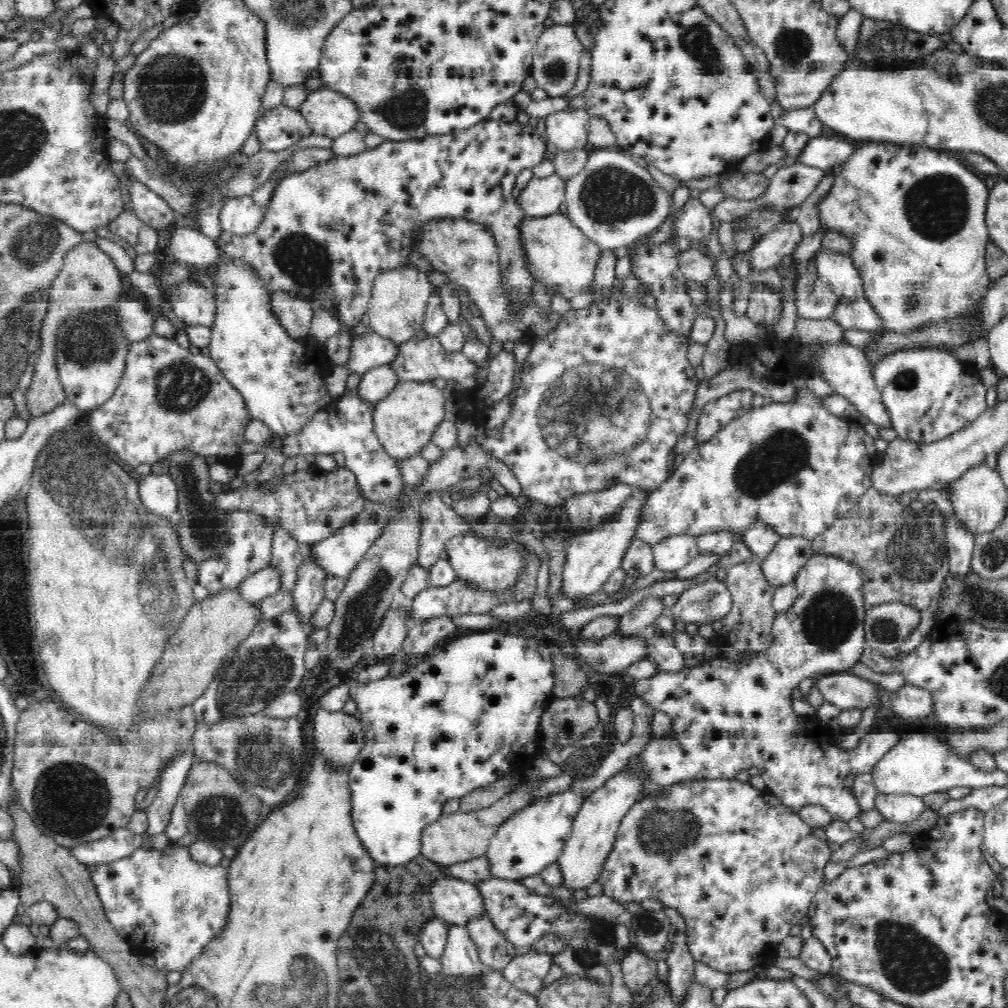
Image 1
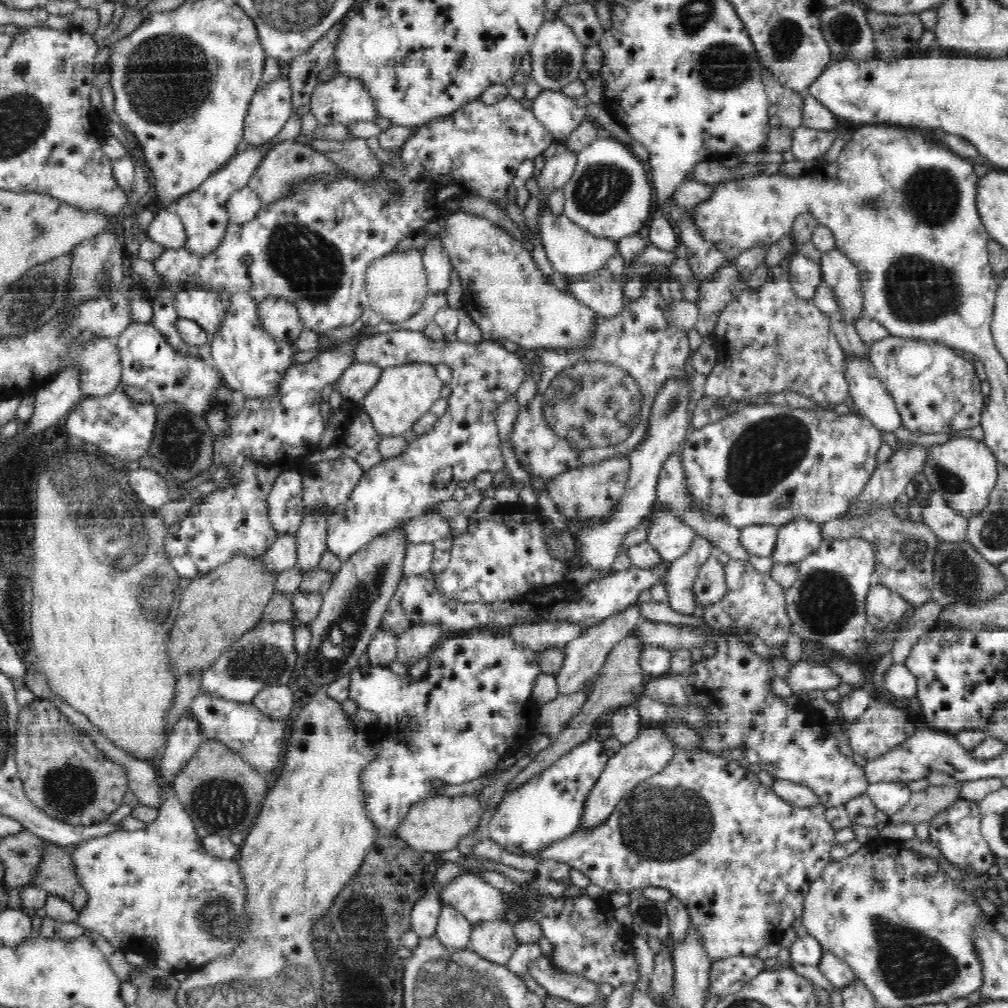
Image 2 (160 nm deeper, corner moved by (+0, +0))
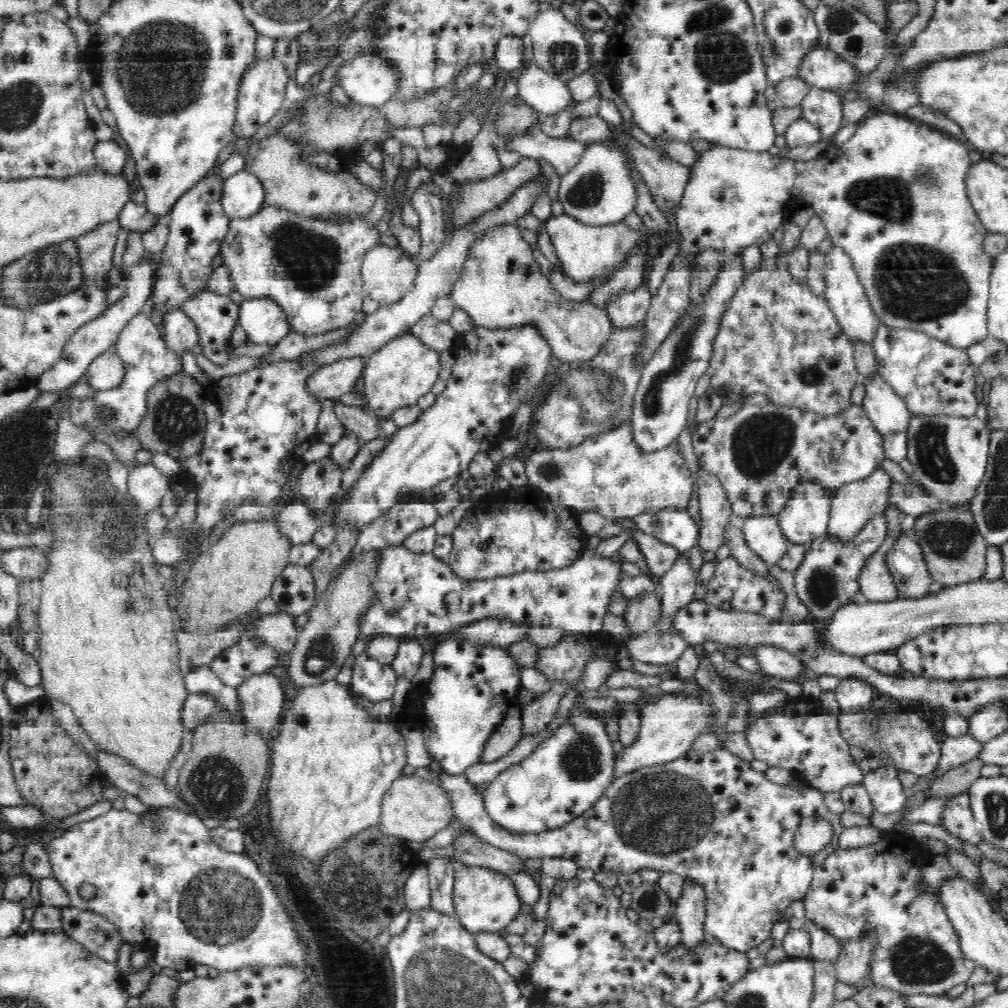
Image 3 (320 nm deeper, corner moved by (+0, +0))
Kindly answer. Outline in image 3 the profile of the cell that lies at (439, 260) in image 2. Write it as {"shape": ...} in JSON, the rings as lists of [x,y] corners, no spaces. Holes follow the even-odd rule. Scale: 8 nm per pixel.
{"shape":[[[433,181],[418,185],[409,198],[411,207],[419,214],[418,231],[421,236],[422,248],[418,256],[419,262],[429,259],[447,239],[445,235],[443,196]]]}

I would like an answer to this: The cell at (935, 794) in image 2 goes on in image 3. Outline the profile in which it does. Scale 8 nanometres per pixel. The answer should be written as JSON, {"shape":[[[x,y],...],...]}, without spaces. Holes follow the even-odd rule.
{"shape":[[[978,757],[972,758],[962,766],[956,766],[952,770],[934,778],[929,787],[925,800],[940,798],[940,796],[956,796],[966,793],[973,782],[981,776],[982,768],[985,766]]]}

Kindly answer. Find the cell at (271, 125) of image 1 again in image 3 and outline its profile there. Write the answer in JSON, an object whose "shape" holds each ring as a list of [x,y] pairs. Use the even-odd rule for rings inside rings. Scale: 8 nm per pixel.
{"shape":[[[273,54],[268,60],[256,59],[256,66],[252,66],[252,74],[244,78],[244,90],[240,90],[240,102],[237,102],[236,137],[250,137],[256,134],[259,126],[266,124],[282,106],[290,74],[282,60],[278,60],[276,56],[278,54]]]}

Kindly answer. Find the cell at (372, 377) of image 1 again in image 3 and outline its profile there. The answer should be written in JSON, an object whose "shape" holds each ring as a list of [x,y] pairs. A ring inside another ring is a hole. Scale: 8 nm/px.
{"shape":[[[355,357],[344,358],[343,360],[332,362],[332,364],[322,365],[314,376],[310,376],[308,391],[320,400],[327,398],[338,399],[346,392],[353,392],[354,383],[358,377],[362,377],[364,368],[366,368],[366,362],[368,362],[367,358]]]}

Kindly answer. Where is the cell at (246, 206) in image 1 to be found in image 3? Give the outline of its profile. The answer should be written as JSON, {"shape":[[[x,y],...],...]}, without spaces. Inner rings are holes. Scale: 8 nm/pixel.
{"shape":[[[248,169],[224,179],[222,190],[220,204],[231,219],[251,217],[266,205],[264,187]]]}

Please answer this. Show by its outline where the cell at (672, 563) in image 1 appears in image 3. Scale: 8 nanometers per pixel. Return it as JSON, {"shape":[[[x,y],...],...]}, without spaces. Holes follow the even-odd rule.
{"shape":[[[662,508],[632,516],[638,529],[660,541],[674,546],[681,553],[698,545],[698,524],[687,509]]]}

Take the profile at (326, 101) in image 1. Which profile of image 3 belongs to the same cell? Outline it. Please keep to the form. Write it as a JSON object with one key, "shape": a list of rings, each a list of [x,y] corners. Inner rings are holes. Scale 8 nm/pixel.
{"shape":[[[354,56],[336,72],[334,86],[344,89],[353,104],[378,108],[398,90],[397,72],[372,56]]]}

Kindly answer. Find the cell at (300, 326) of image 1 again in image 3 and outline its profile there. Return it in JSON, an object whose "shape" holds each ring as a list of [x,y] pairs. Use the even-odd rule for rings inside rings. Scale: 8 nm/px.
{"shape":[[[244,299],[239,306],[239,322],[256,345],[274,346],[292,330],[282,307],[271,299]]]}

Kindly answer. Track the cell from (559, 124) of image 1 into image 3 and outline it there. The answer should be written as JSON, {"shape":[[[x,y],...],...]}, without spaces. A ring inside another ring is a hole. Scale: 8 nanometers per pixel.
{"shape":[[[534,58],[529,65],[521,67],[517,88],[521,100],[543,117],[556,117],[571,106],[572,96],[567,84],[540,69]]]}

